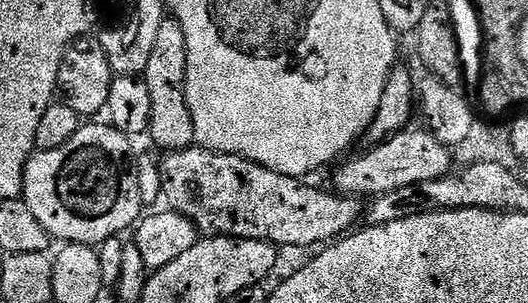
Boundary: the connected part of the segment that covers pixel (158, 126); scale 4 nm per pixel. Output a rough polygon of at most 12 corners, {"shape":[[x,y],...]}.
{"shape":[[165,17],[146,53],[147,137],[184,150],[196,133],[184,95],[184,38]]}

